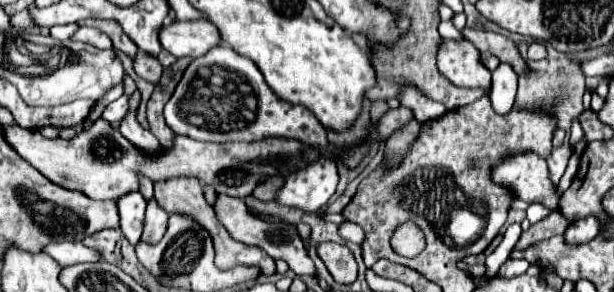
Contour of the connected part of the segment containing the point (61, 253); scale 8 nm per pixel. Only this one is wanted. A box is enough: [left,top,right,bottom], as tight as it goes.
[43,241,101,265]

